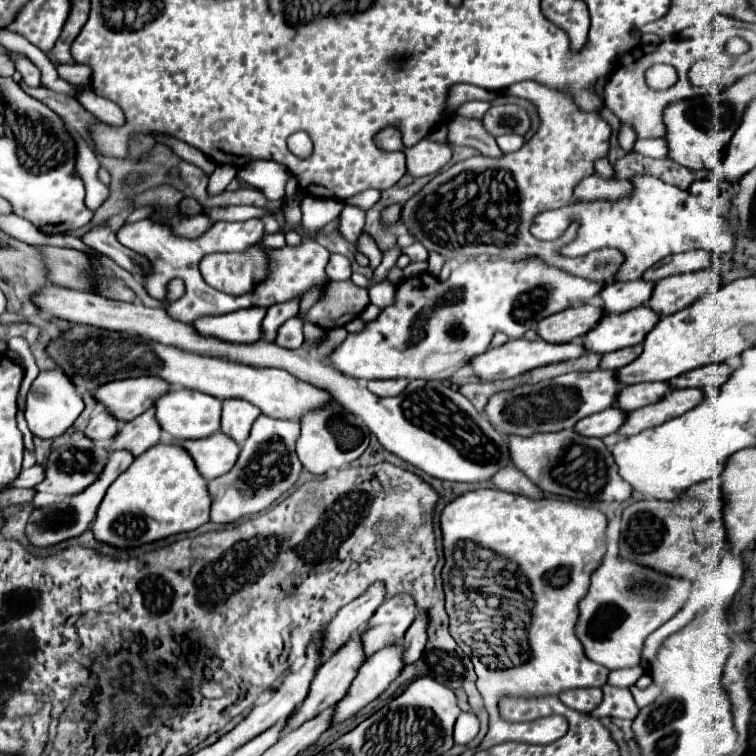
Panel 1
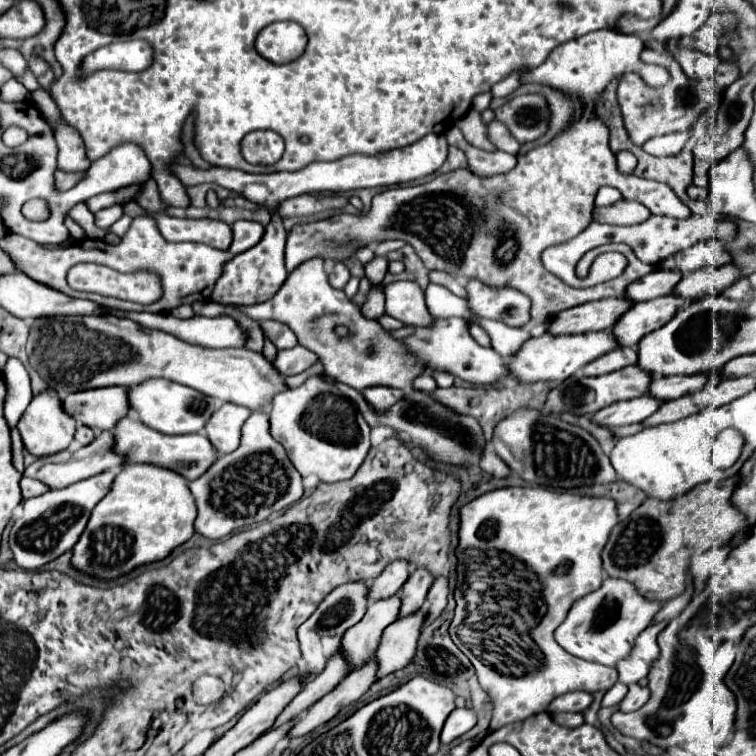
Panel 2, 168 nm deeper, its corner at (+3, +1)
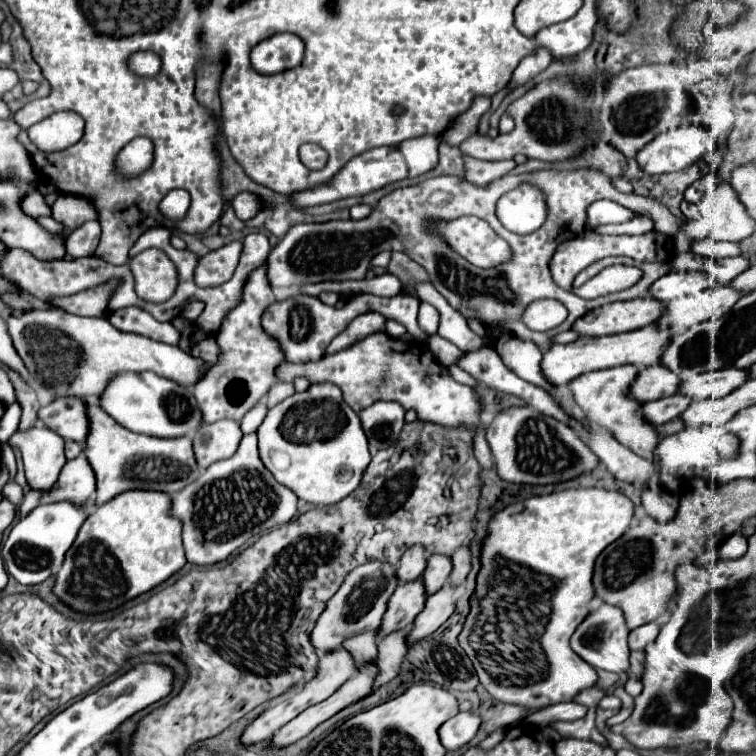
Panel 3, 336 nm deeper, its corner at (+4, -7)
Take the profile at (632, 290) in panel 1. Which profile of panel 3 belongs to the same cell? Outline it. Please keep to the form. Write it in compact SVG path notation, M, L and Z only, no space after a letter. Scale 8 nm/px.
M671 272L671 274L665 274L663 278L655 280L651 284L649 292L651 292L651 298L655 298L659 302L669 302L673 298L693 294L703 286L707 288L705 276L701 272Z

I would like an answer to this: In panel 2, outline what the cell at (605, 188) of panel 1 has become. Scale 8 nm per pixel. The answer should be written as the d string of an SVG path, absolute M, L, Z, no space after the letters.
M620 200L608 208L594 208L594 220L604 222L604 224L618 224L618 226L628 226L628 224L640 224L650 216L650 210L638 202L628 202Z

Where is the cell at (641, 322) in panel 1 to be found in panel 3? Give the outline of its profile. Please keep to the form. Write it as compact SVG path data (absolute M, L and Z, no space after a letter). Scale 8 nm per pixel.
M719 286L713 290L705 290L697 296L685 296L679 300L671 300L663 304L665 310L655 324L669 328L671 332L679 332L703 320L721 318L725 312L733 308L733 304L739 298L741 298L741 292L729 286Z

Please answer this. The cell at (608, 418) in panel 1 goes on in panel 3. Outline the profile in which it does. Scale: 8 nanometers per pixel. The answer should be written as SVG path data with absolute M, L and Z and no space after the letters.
M673 394L673 396L667 396L667 398L645 402L639 408L639 414L645 418L645 422L649 422L653 426L659 426L659 424L665 424L665 422L677 418L689 406L689 402L691 400L687 396Z

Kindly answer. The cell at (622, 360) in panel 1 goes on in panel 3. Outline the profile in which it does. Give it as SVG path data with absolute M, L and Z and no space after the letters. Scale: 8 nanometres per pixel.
M631 364L607 368L607 370L599 370L599 372L595 370L595 372L587 372L579 378L575 378L573 382L569 382L569 390L573 392L575 402L585 410L587 418L593 424L607 428L623 446L631 448L641 458L649 460L653 456L653 448L659 442L659 436L657 436L655 428L639 416L639 402L625 396L627 388L635 380L635 376L637 376L637 368Z

